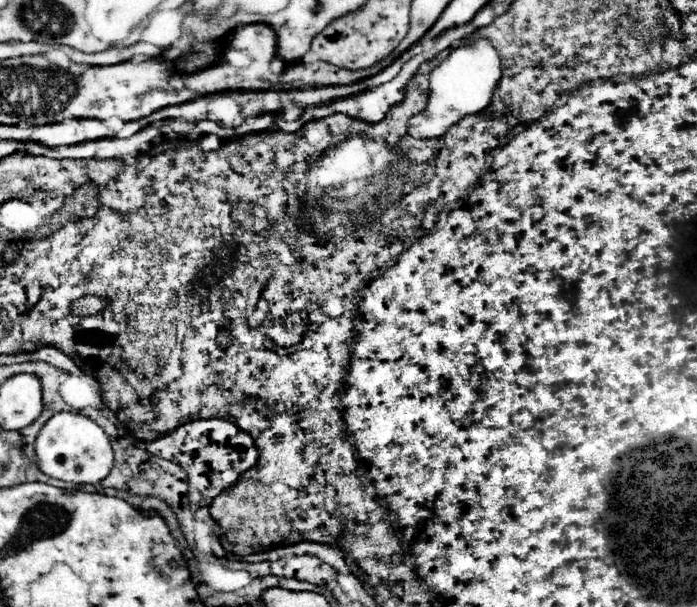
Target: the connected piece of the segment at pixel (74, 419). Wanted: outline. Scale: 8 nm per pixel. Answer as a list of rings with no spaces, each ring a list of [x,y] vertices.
[[[59,411],[47,419],[35,439],[35,451],[39,459],[37,465],[43,473],[71,483],[99,483],[113,467],[113,449],[105,431],[95,421],[75,411]]]

